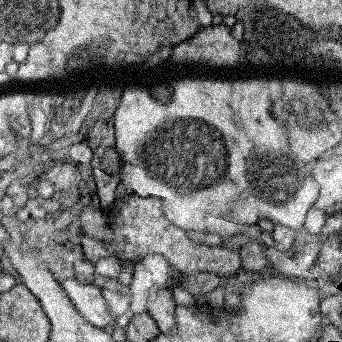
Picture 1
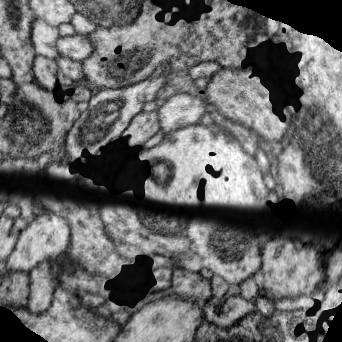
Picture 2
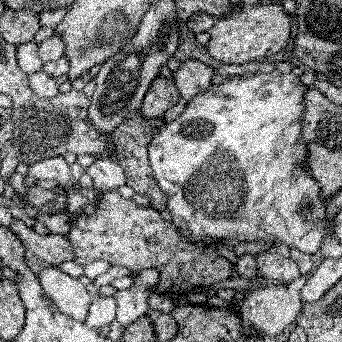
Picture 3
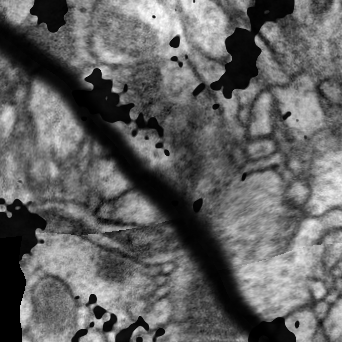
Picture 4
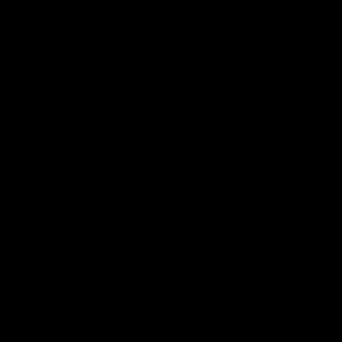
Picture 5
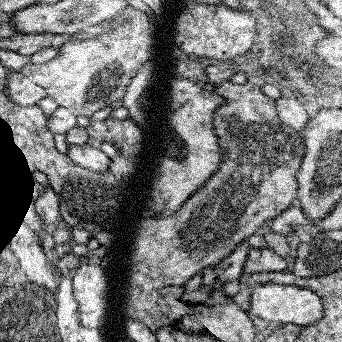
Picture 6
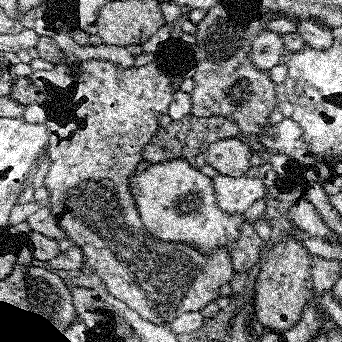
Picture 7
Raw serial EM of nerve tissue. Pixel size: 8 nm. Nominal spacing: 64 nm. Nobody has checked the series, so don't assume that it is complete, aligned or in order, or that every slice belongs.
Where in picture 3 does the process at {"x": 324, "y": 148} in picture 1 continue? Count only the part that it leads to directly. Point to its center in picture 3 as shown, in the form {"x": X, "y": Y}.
{"x": 332, "y": 144}

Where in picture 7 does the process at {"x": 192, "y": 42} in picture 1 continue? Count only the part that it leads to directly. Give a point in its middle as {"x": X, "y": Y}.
{"x": 282, "y": 286}

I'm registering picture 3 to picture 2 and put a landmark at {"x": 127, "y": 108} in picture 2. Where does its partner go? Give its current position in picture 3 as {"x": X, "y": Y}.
{"x": 141, "y": 68}

